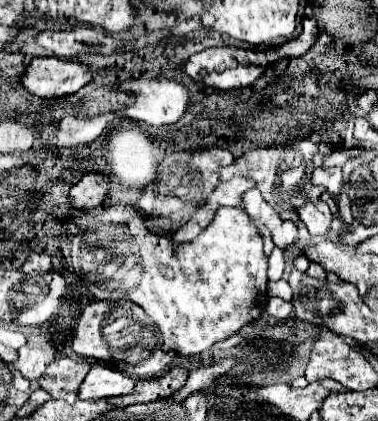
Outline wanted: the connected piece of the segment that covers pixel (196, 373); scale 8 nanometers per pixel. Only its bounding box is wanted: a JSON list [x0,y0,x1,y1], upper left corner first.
[172,358,238,403]

